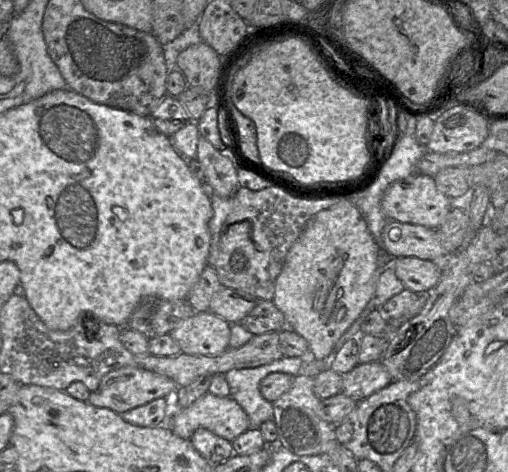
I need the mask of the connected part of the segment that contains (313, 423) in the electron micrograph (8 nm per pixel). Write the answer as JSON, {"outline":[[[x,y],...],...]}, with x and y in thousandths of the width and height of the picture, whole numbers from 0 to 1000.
{"outline":[[[593,788],[577,799],[571,824],[535,852],[547,941],[589,966],[644,962],[667,941],[659,919],[661,900],[640,888],[634,845],[620,837],[616,814],[616,797]]]}

